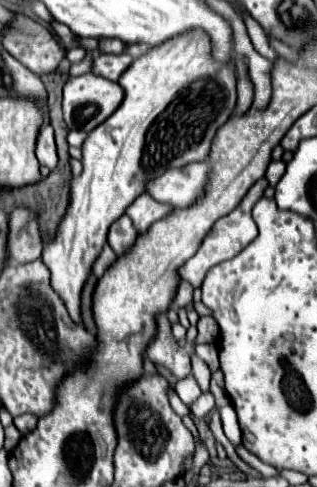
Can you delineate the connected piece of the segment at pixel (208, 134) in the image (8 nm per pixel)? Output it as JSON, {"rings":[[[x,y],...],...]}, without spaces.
{"rings":[[[197,30],[197,32],[191,32],[191,34],[181,34],[181,36],[177,36],[177,38],[171,38],[169,42],[157,46],[155,50],[149,50],[149,52],[141,54],[141,56],[123,72],[123,76],[119,78],[119,84],[121,84],[121,88],[125,90],[125,98],[123,98],[121,106],[119,106],[103,124],[99,124],[95,130],[91,130],[89,136],[87,136],[87,140],[83,142],[83,148],[81,148],[81,152],[83,152],[83,158],[81,158],[83,172],[81,172],[79,176],[73,176],[73,178],[71,178],[71,186],[69,186],[69,206],[67,206],[63,218],[59,220],[53,238],[43,244],[43,262],[45,262],[47,268],[51,270],[51,288],[63,298],[63,304],[67,306],[67,312],[69,312],[71,320],[73,320],[75,324],[79,324],[79,326],[85,326],[85,324],[83,324],[83,318],[81,318],[81,292],[83,292],[83,286],[85,286],[87,278],[91,276],[91,266],[93,266],[93,262],[99,258],[103,246],[107,244],[107,230],[109,230],[109,226],[123,214],[123,210],[125,210],[137,196],[141,196],[141,194],[147,190],[147,184],[149,184],[151,180],[159,178],[163,172],[171,170],[171,168],[183,168],[183,166],[187,166],[187,164],[191,164],[191,162],[201,162],[201,160],[205,160],[205,158],[209,156],[209,152],[211,152],[211,142],[213,142],[219,126],[223,126],[223,124],[229,120],[231,110],[235,108],[235,100],[237,100],[235,74],[233,74],[231,66],[221,66],[221,64],[217,64],[217,62],[211,58],[211,46],[209,46],[209,42],[207,42],[207,36],[205,36],[203,32],[199,32],[199,30]]]}

